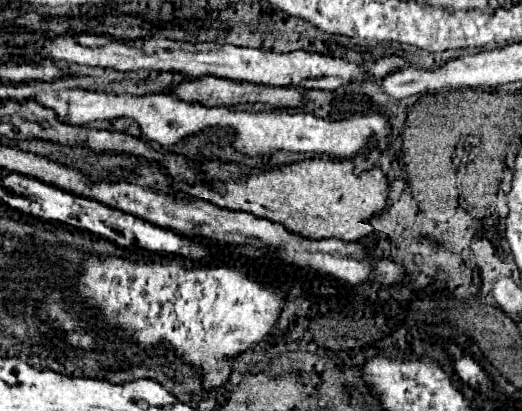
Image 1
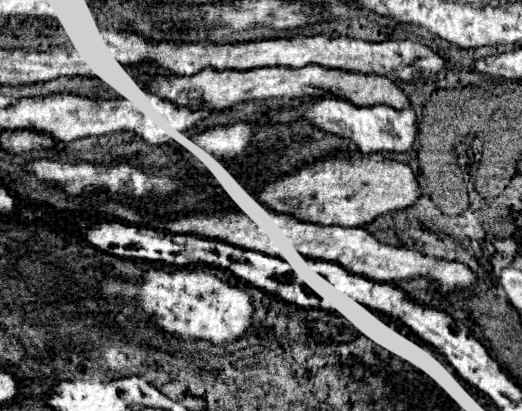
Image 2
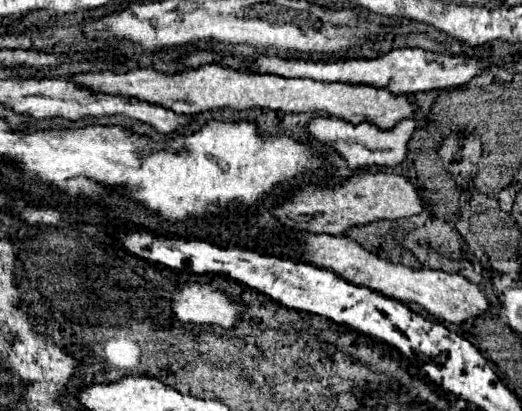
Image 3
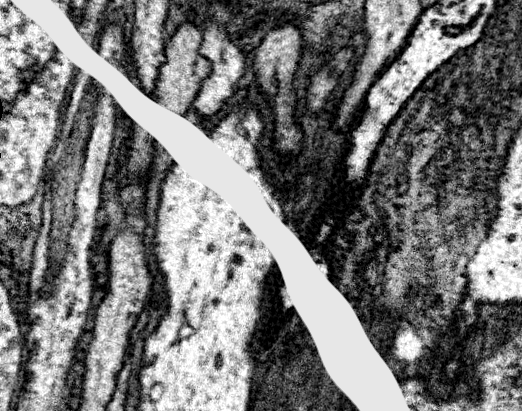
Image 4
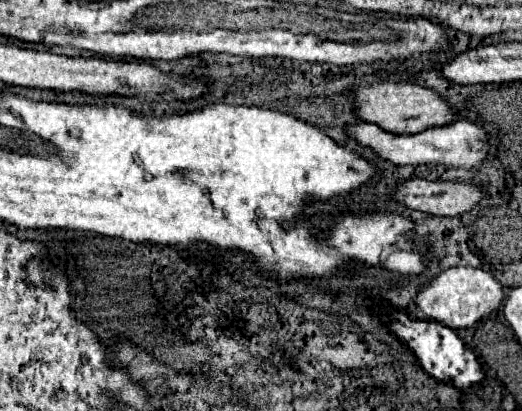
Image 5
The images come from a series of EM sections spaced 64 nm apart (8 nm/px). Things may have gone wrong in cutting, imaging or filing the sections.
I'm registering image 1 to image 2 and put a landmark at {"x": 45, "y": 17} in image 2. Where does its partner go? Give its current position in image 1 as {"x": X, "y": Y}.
{"x": 45, "y": 2}

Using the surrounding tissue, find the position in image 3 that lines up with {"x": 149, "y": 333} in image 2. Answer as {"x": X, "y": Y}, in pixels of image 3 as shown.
{"x": 154, "y": 328}

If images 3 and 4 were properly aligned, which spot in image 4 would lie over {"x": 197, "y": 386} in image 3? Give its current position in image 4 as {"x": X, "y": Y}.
{"x": 450, "y": 282}

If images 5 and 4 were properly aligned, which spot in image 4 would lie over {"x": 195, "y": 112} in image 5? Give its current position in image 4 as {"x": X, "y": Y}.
{"x": 153, "y": 267}

